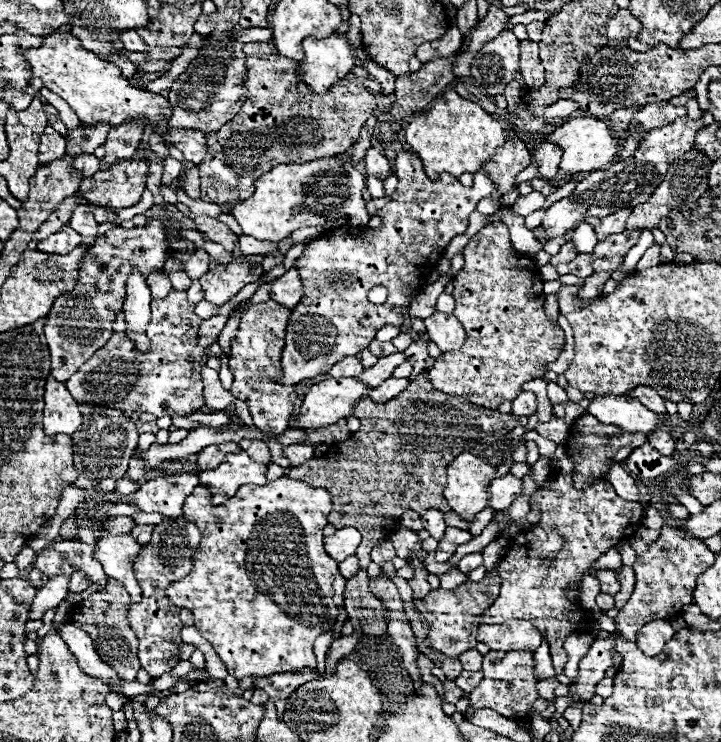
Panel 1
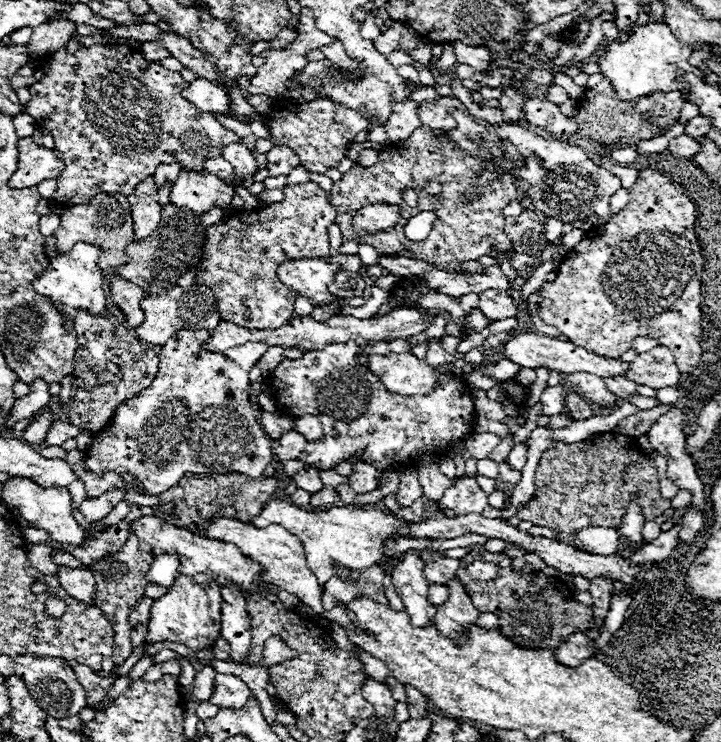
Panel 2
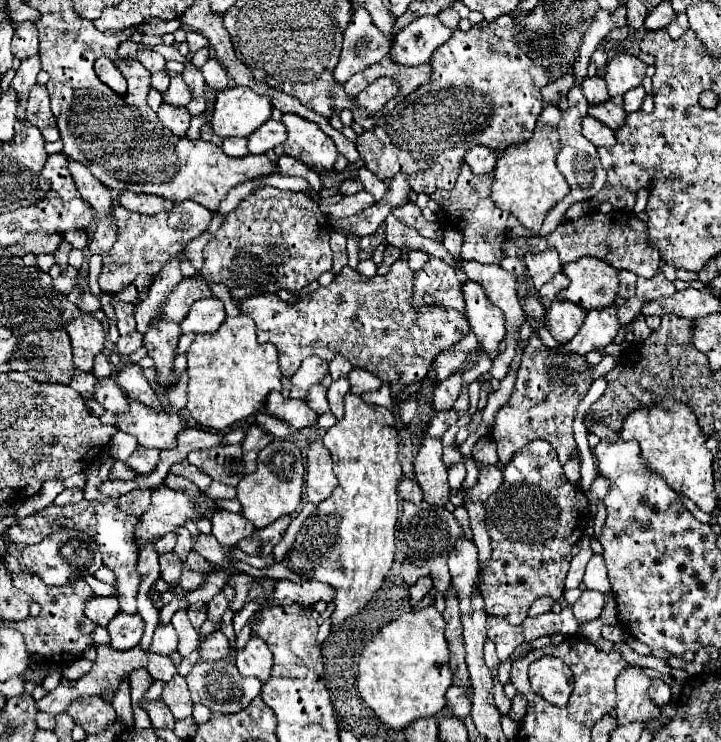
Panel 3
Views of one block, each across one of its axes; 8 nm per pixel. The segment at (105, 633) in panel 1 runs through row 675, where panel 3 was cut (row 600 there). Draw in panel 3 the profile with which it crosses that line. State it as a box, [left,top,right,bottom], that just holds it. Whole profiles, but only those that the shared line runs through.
[6,498,140,614]

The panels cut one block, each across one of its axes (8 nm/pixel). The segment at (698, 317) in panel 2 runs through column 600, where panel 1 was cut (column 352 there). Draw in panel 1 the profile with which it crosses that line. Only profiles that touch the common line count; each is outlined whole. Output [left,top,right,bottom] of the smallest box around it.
[280,152,494,386]

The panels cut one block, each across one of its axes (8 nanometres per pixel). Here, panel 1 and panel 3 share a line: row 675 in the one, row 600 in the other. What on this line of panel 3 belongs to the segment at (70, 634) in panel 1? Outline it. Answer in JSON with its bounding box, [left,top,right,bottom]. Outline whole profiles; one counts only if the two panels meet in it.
[84,596,118,626]

